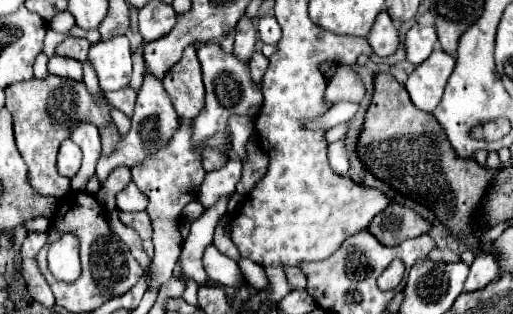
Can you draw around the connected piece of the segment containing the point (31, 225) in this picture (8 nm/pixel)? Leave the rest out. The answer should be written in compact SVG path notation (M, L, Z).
M34 217L34 219L26 221L24 227L26 227L28 233L34 233L34 231L48 231L48 229L50 229L50 219L48 219L48 217Z

